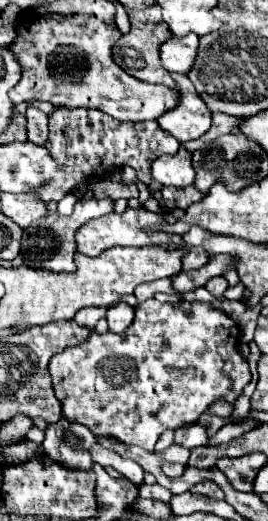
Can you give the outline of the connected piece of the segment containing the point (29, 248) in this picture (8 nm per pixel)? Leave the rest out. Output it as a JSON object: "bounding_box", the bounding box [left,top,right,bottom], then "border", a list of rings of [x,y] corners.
{"bounding_box":[20,200,114,272],"border":[[[82,200],[76,202],[76,208],[72,212],[72,216],[60,216],[60,214],[52,214],[52,216],[44,216],[40,220],[36,220],[32,226],[28,226],[24,230],[24,240],[20,242],[20,256],[24,260],[26,266],[30,268],[44,268],[50,272],[72,272],[72,268],[76,268],[74,264],[74,254],[76,254],[76,242],[74,242],[74,232],[88,222],[90,218],[98,218],[104,214],[110,214],[114,210],[112,200]]]}

